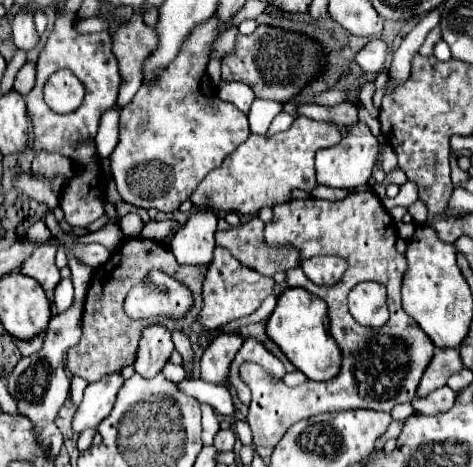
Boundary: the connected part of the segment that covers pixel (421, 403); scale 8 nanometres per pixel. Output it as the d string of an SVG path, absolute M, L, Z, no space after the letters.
M441 386L425 398L419 398L419 396L413 398L411 404L419 414L431 414L433 416L433 414L449 410L453 406L453 402L455 402L455 392L449 386Z

